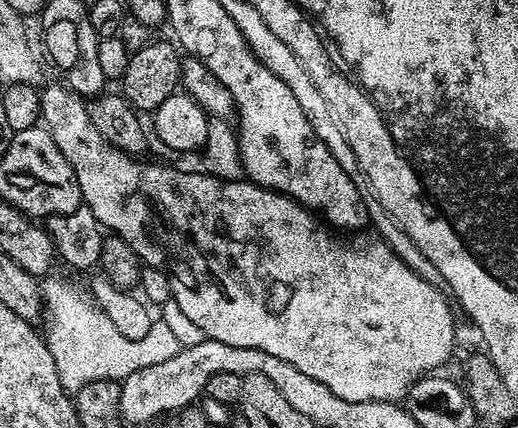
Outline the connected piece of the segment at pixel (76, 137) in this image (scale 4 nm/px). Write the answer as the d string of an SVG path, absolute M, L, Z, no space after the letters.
M44 85L39 90L39 112L42 125L50 134L53 144L65 156L67 163L73 168L77 176L79 191L83 193L83 202L93 212L93 216L100 227L107 226L112 235L119 235L133 252L146 265L156 266L165 272L171 279L171 296L179 305L181 312L201 328L201 332L213 341L231 344L236 351L242 352L245 348L261 348L261 352L270 352L280 360L289 360L305 376L313 376L313 380L321 380L329 392L341 396L341 400L381 400L382 402L399 402L406 399L410 388L416 381L428 377L438 366L443 366L451 358L451 353L457 350L455 328L457 318L451 315L451 306L447 303L448 295L440 287L429 284L413 272L389 248L389 244L374 233L355 232L347 236L340 236L326 222L320 220L307 207L294 202L287 194L280 194L278 190L266 190L264 186L257 186L250 180L224 180L212 176L210 173L182 174L171 166L158 166L155 162L143 162L138 166L136 159L123 150L116 150L114 146L103 139L101 132L93 124L87 114L87 102L78 94L72 94L66 85Z

